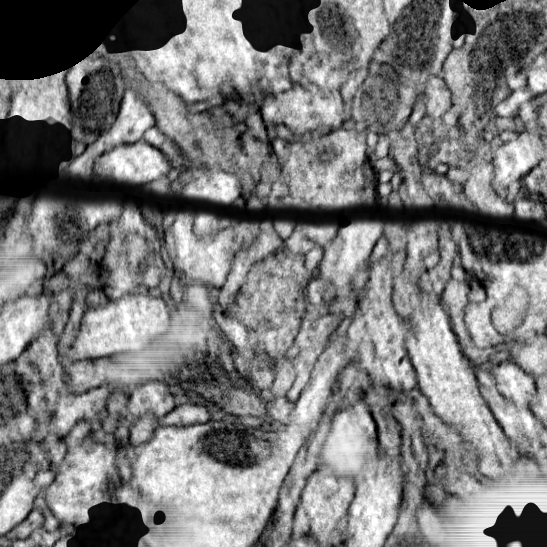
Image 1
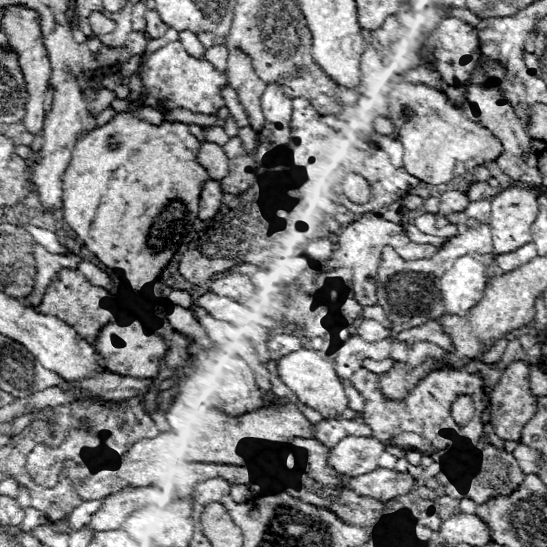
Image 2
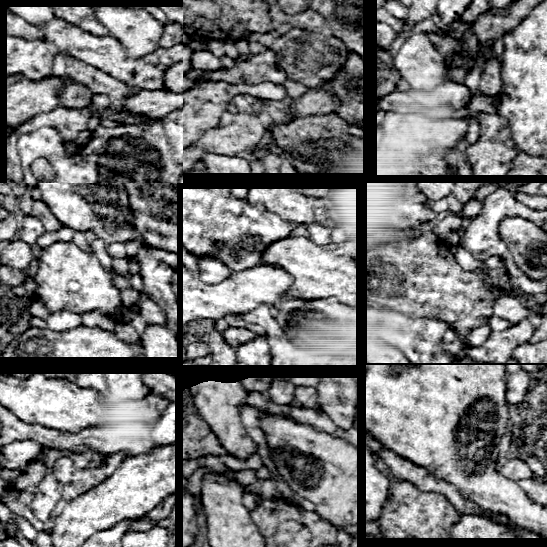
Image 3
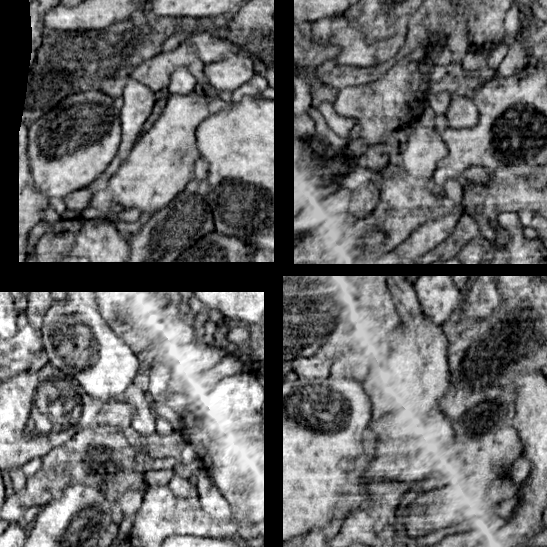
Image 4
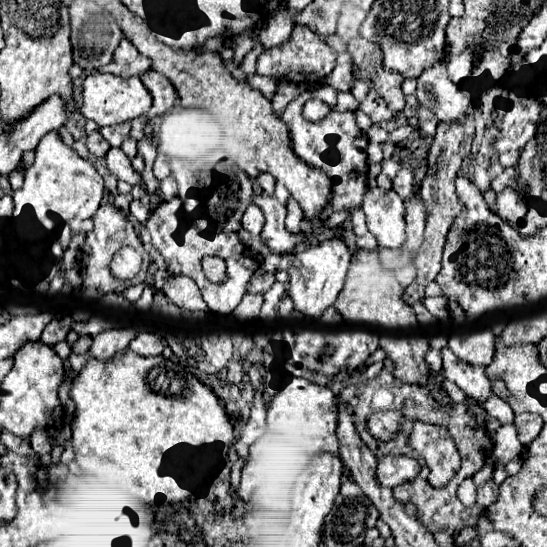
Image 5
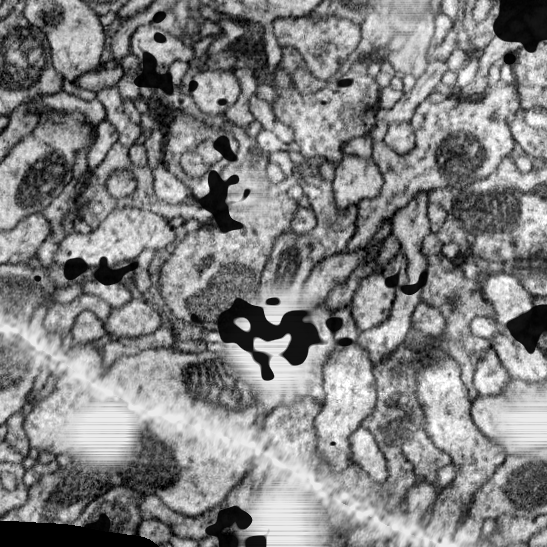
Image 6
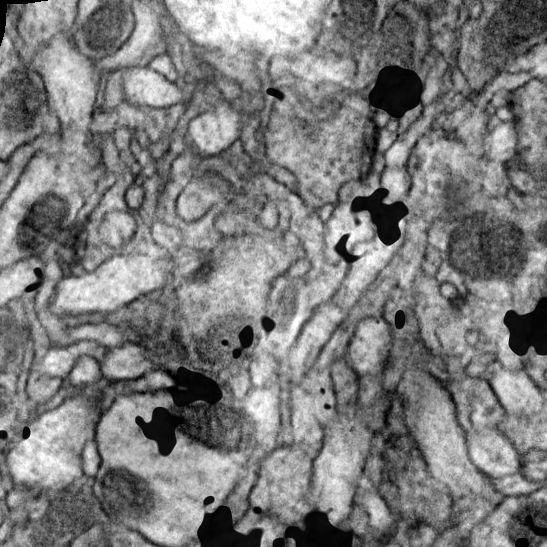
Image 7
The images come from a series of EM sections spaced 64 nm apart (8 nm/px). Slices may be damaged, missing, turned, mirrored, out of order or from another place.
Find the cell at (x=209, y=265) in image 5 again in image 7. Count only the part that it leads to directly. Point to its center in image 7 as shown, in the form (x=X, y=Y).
(x=220, y=314)

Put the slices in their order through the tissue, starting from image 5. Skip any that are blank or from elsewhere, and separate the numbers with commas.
5, 2, 1, 3, 7, 6, 4

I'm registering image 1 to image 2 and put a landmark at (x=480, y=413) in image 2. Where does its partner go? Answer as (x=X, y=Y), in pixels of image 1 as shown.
(x=323, y=135)

